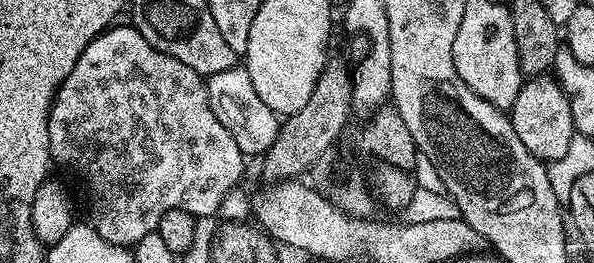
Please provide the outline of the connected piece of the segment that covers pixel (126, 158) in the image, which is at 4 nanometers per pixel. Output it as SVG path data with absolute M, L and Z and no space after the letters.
M130 24L118 25L104 29L84 47L77 63L73 63L73 69L56 89L55 99L47 115L47 139L52 154L71 153L72 167L83 176L83 185L87 188L87 201L91 204L91 218L89 218L91 228L97 231L97 235L101 235L101 239L109 243L134 247L141 239L145 239L145 235L158 230L159 220L161 215L165 215L165 211L174 209L189 211L196 219L215 215L215 212L222 207L227 192L242 179L245 156L238 149L233 136L217 121L217 116L210 110L206 80L200 77L197 71L193 71L193 67L185 67L185 63L149 47L149 43L145 43L142 35L131 28Z

